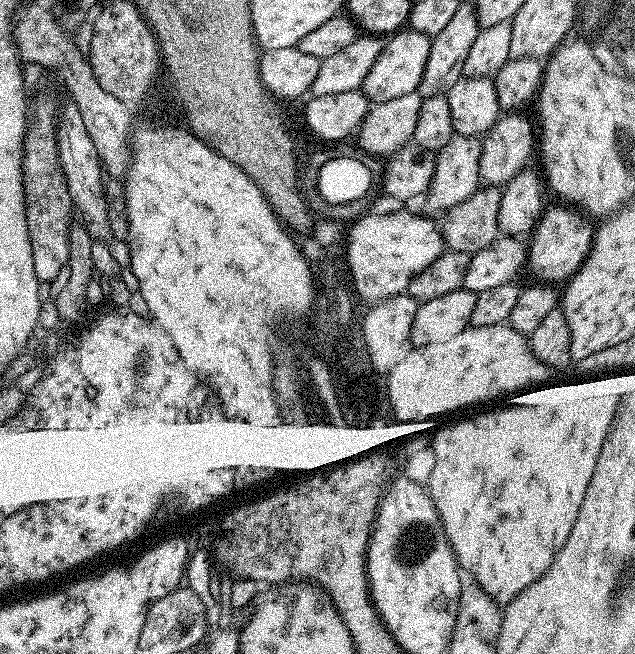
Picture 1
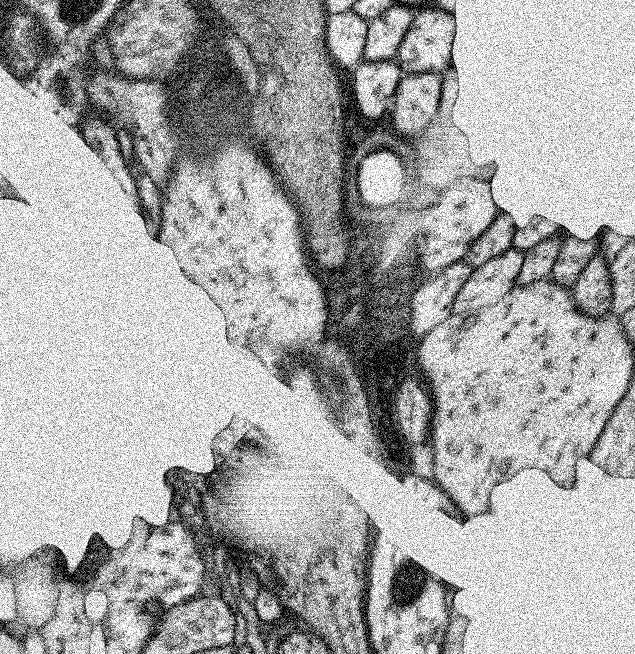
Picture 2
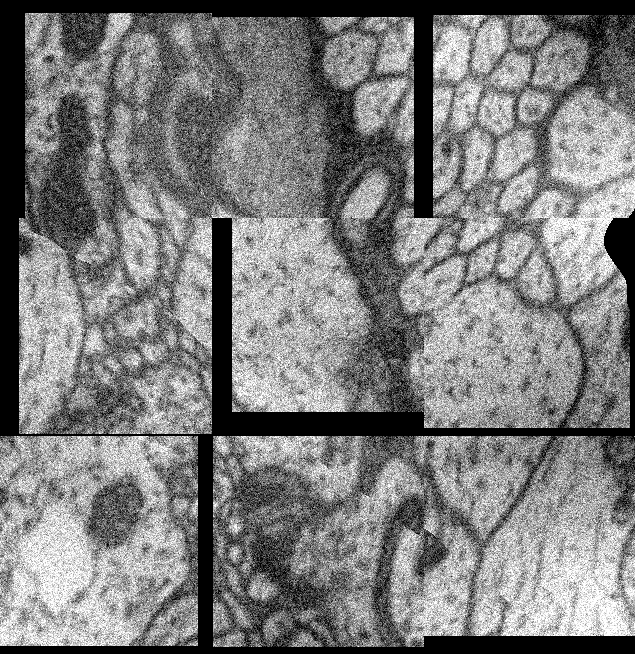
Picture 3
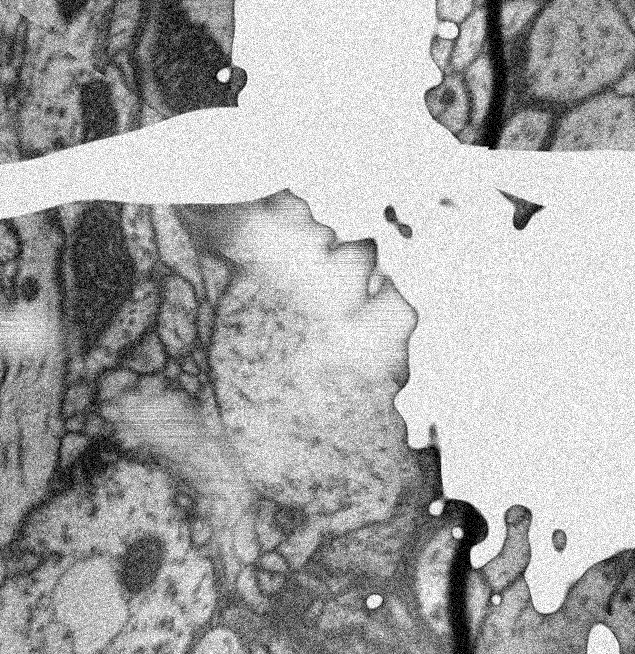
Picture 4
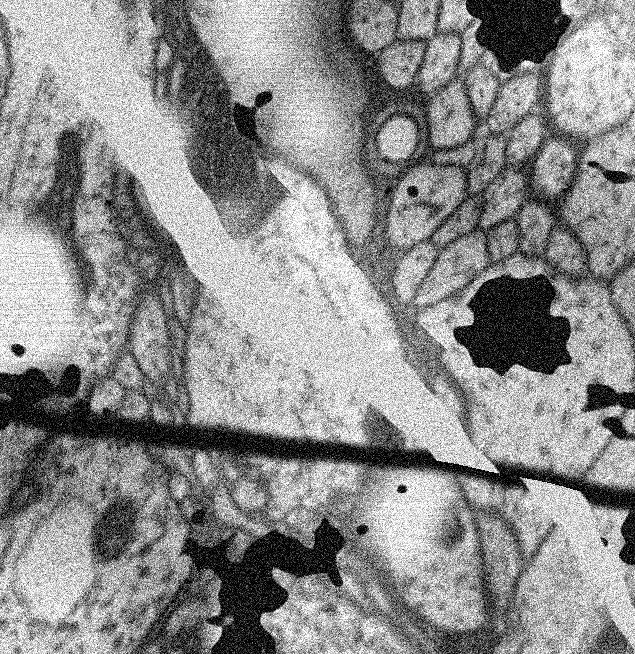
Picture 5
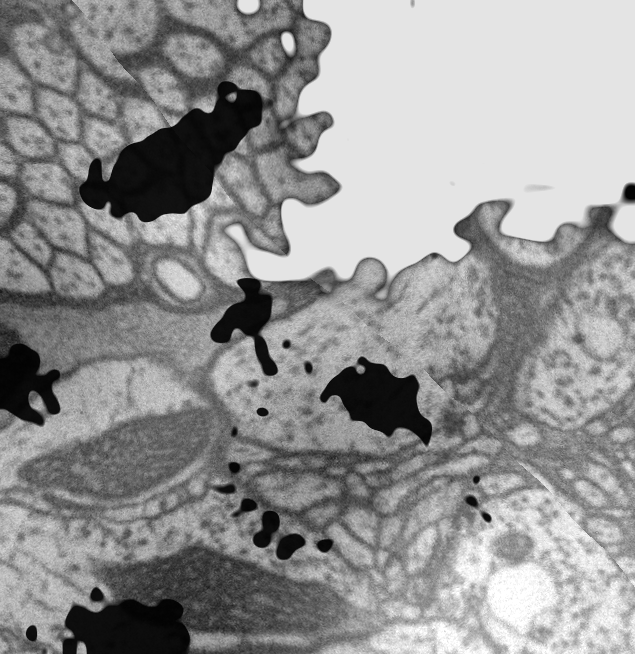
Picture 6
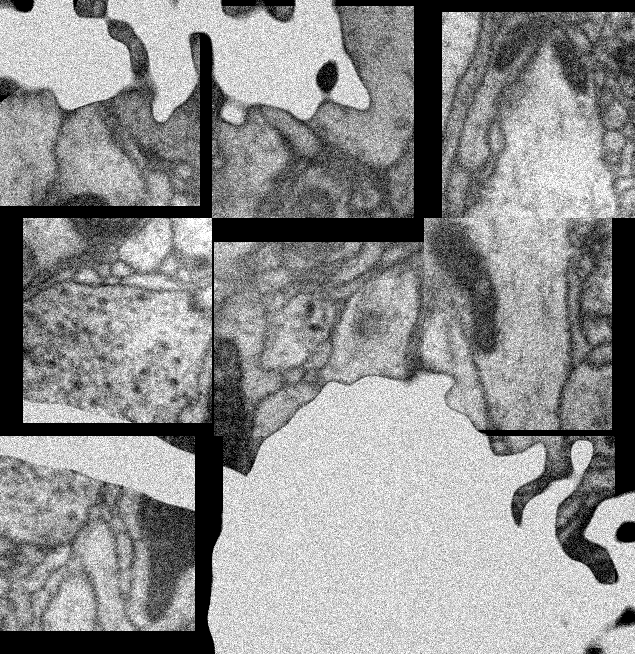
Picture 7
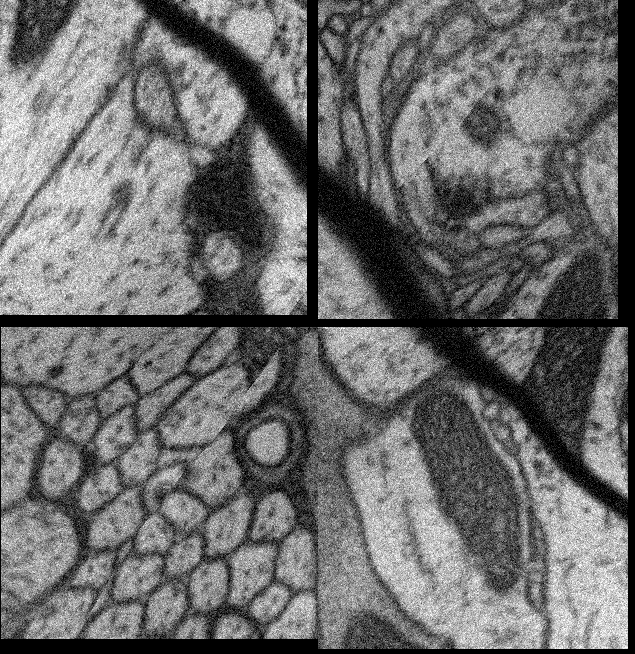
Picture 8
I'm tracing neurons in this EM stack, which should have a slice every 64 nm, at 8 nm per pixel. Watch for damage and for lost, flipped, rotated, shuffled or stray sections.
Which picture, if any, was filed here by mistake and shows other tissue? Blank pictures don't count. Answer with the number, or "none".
7

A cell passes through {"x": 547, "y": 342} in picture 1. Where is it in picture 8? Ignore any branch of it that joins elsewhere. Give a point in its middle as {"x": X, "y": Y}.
{"x": 48, "y": 403}

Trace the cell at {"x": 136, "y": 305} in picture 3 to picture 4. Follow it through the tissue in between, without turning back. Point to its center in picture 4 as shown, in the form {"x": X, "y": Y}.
{"x": 146, "y": 357}

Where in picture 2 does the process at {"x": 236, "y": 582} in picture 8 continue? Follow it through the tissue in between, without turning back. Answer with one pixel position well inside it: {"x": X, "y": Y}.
{"x": 381, "y": 37}

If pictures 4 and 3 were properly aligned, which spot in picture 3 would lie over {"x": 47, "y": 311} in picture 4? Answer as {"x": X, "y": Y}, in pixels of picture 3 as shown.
{"x": 48, "y": 269}

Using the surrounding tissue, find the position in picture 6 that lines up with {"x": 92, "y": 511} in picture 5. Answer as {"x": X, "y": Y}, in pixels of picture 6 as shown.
{"x": 490, "y": 571}

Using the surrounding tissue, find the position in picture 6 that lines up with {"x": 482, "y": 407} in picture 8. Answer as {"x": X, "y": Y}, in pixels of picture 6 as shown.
{"x": 200, "y": 475}

